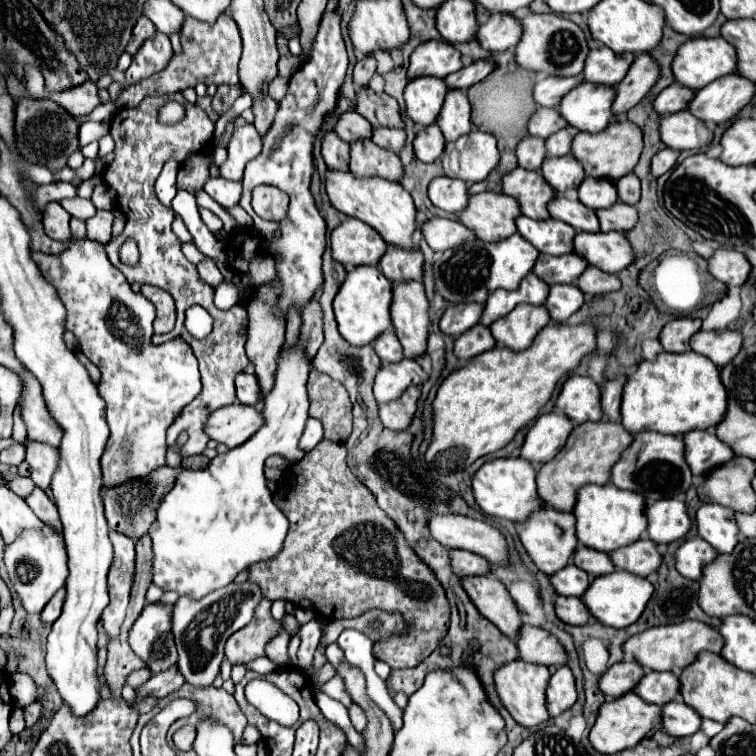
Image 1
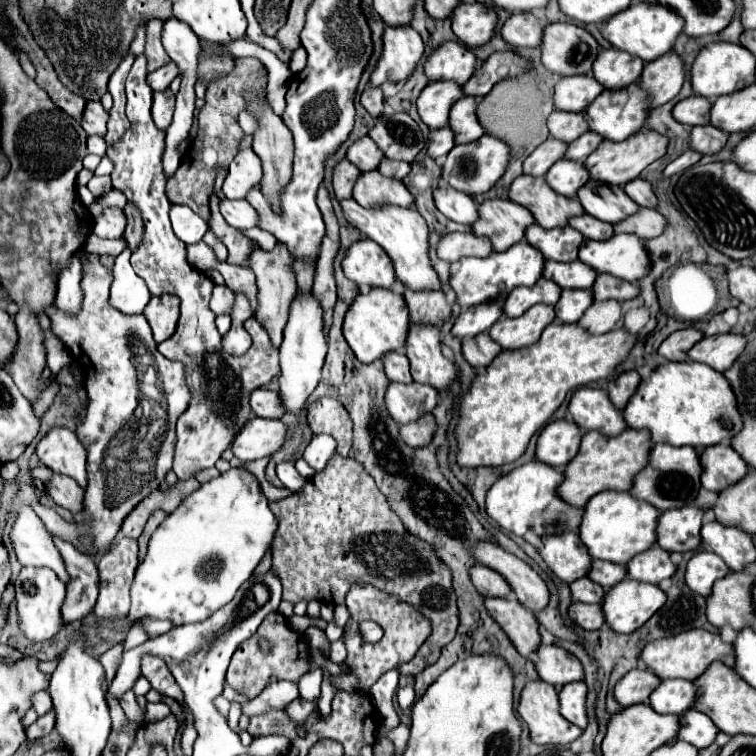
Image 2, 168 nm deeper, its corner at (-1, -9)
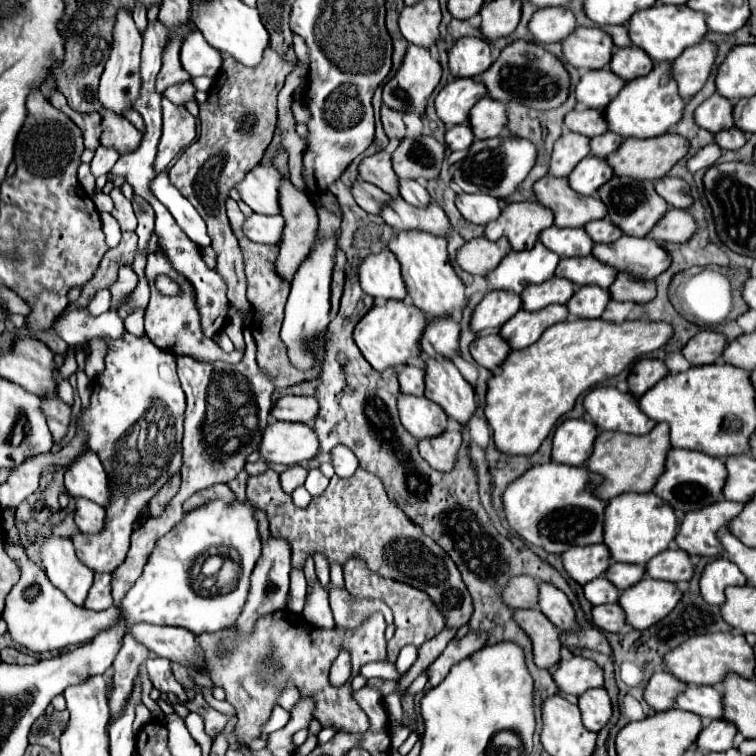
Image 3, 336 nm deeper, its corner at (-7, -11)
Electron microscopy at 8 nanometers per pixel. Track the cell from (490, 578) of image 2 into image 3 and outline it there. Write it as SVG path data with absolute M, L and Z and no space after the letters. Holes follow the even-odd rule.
M521 575L513 577L503 589L503 601L511 609L535 609L539 607L539 581Z

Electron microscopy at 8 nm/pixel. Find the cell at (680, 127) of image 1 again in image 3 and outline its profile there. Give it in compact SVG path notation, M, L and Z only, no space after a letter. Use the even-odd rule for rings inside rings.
M737 127L733 129L723 129L715 135L715 141L721 149L741 149L747 143L747 135L743 131L739 131Z

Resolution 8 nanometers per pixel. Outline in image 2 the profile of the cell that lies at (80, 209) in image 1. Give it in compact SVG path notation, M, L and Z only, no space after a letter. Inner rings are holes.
M90 233L83 245L83 251L87 253L97 253L97 255L113 255L117 257L121 251L125 249L125 241L123 239L117 239L117 241L105 241L105 239L99 239L95 233Z

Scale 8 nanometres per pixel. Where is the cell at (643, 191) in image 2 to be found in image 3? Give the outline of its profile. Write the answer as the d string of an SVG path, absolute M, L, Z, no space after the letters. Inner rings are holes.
M663 177L657 181L657 193L671 205L679 209L687 209L693 203L693 197L689 193L689 185L679 177Z

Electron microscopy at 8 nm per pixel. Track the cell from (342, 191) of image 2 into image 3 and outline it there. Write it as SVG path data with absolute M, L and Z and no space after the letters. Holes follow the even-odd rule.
M363 179L355 181L353 197L359 207L363 207L367 213L373 213L373 215L379 215L381 209L391 201L391 195L383 193L379 187L375 187L373 183L367 183Z

